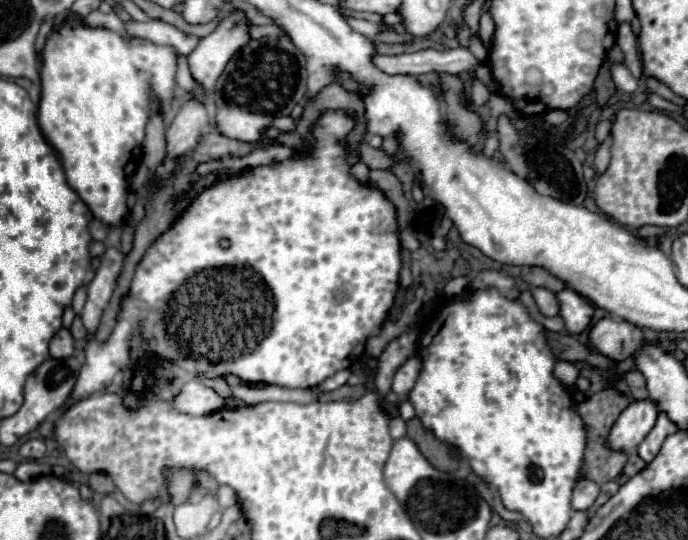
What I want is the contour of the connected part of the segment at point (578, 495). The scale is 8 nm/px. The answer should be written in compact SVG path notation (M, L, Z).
M580 478L574 488L574 494L572 494L572 508L588 510L594 504L594 500L598 498L598 494L600 494L600 484L596 484L594 480L588 480L588 478Z

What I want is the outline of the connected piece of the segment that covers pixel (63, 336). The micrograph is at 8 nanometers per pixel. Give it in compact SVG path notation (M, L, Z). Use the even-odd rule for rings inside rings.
M60 328L56 332L56 336L50 340L50 356L56 356L56 358L64 358L64 356L70 356L74 350L74 338L70 334L68 328Z

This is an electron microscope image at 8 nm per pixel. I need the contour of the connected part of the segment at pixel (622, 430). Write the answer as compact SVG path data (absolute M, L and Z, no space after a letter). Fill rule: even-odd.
M654 400L632 402L612 426L608 444L612 444L612 448L624 448L624 452L634 450L652 430L656 418L658 418L658 404Z

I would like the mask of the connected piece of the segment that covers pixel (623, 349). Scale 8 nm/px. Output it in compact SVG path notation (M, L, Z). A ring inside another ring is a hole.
M604 316L590 330L590 342L598 352L618 362L630 358L640 348L640 344L644 342L644 334L642 328L626 320Z

